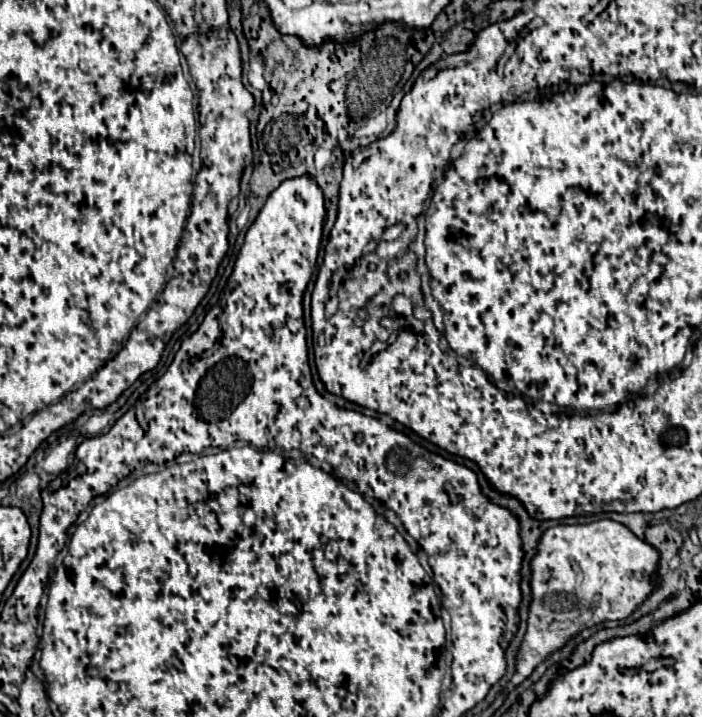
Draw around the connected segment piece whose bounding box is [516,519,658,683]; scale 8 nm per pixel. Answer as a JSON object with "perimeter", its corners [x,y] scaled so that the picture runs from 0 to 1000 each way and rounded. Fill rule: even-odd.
{"perimeter":[[[852,724],[835,732],[795,732],[775,741],[764,760],[764,777],[755,782],[755,847],[752,847],[752,877],[741,897],[735,914],[735,941],[741,939],[741,953],[761,936],[766,925],[778,919],[781,911],[798,905],[815,886],[832,874],[858,869],[858,866],[883,866],[892,863],[929,824],[926,802],[934,796],[937,768],[912,755],[895,735],[872,724]],[[846,830],[855,830],[858,838],[846,844]]]}

